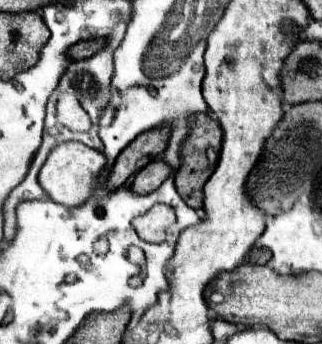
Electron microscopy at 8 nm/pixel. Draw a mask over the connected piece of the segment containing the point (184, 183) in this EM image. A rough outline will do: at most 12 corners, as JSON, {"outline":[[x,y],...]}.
{"outline":[[209,114],[189,118],[175,188],[203,206],[203,184],[213,174],[221,128]]}

